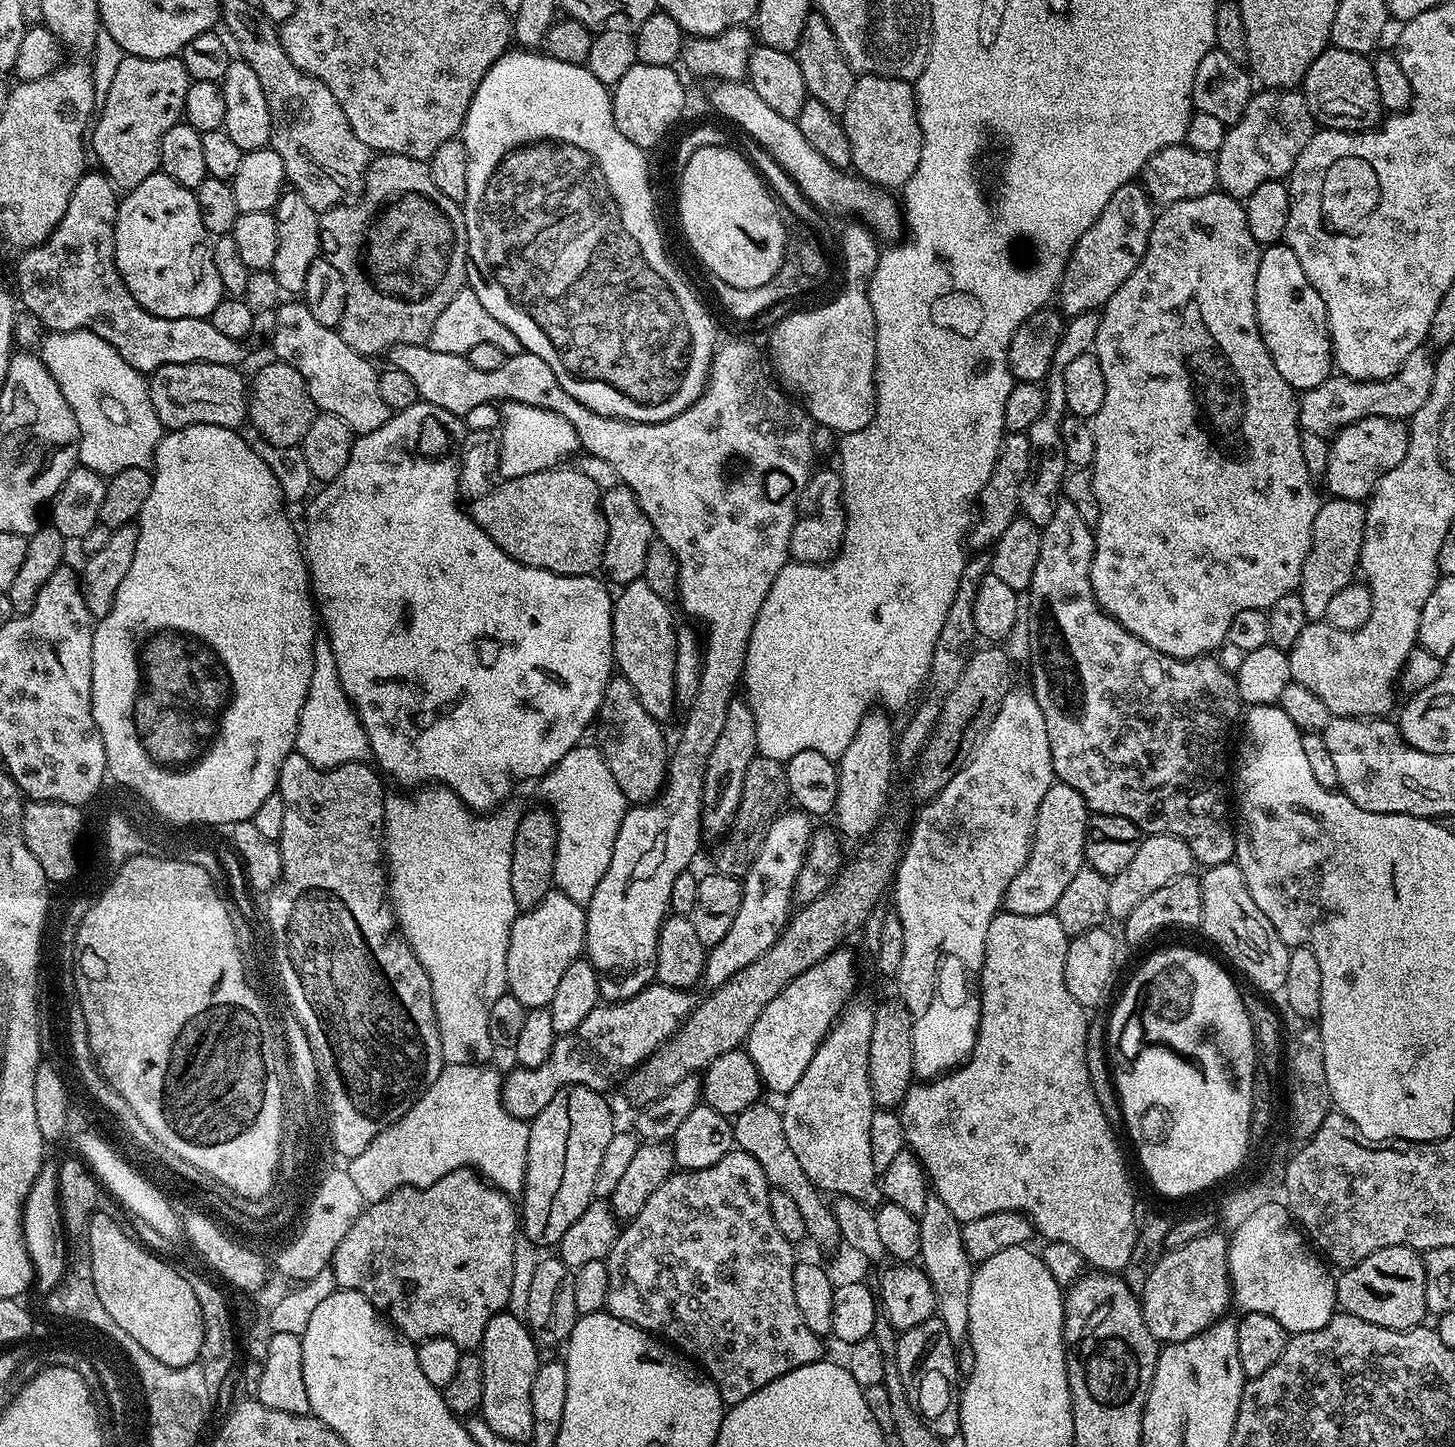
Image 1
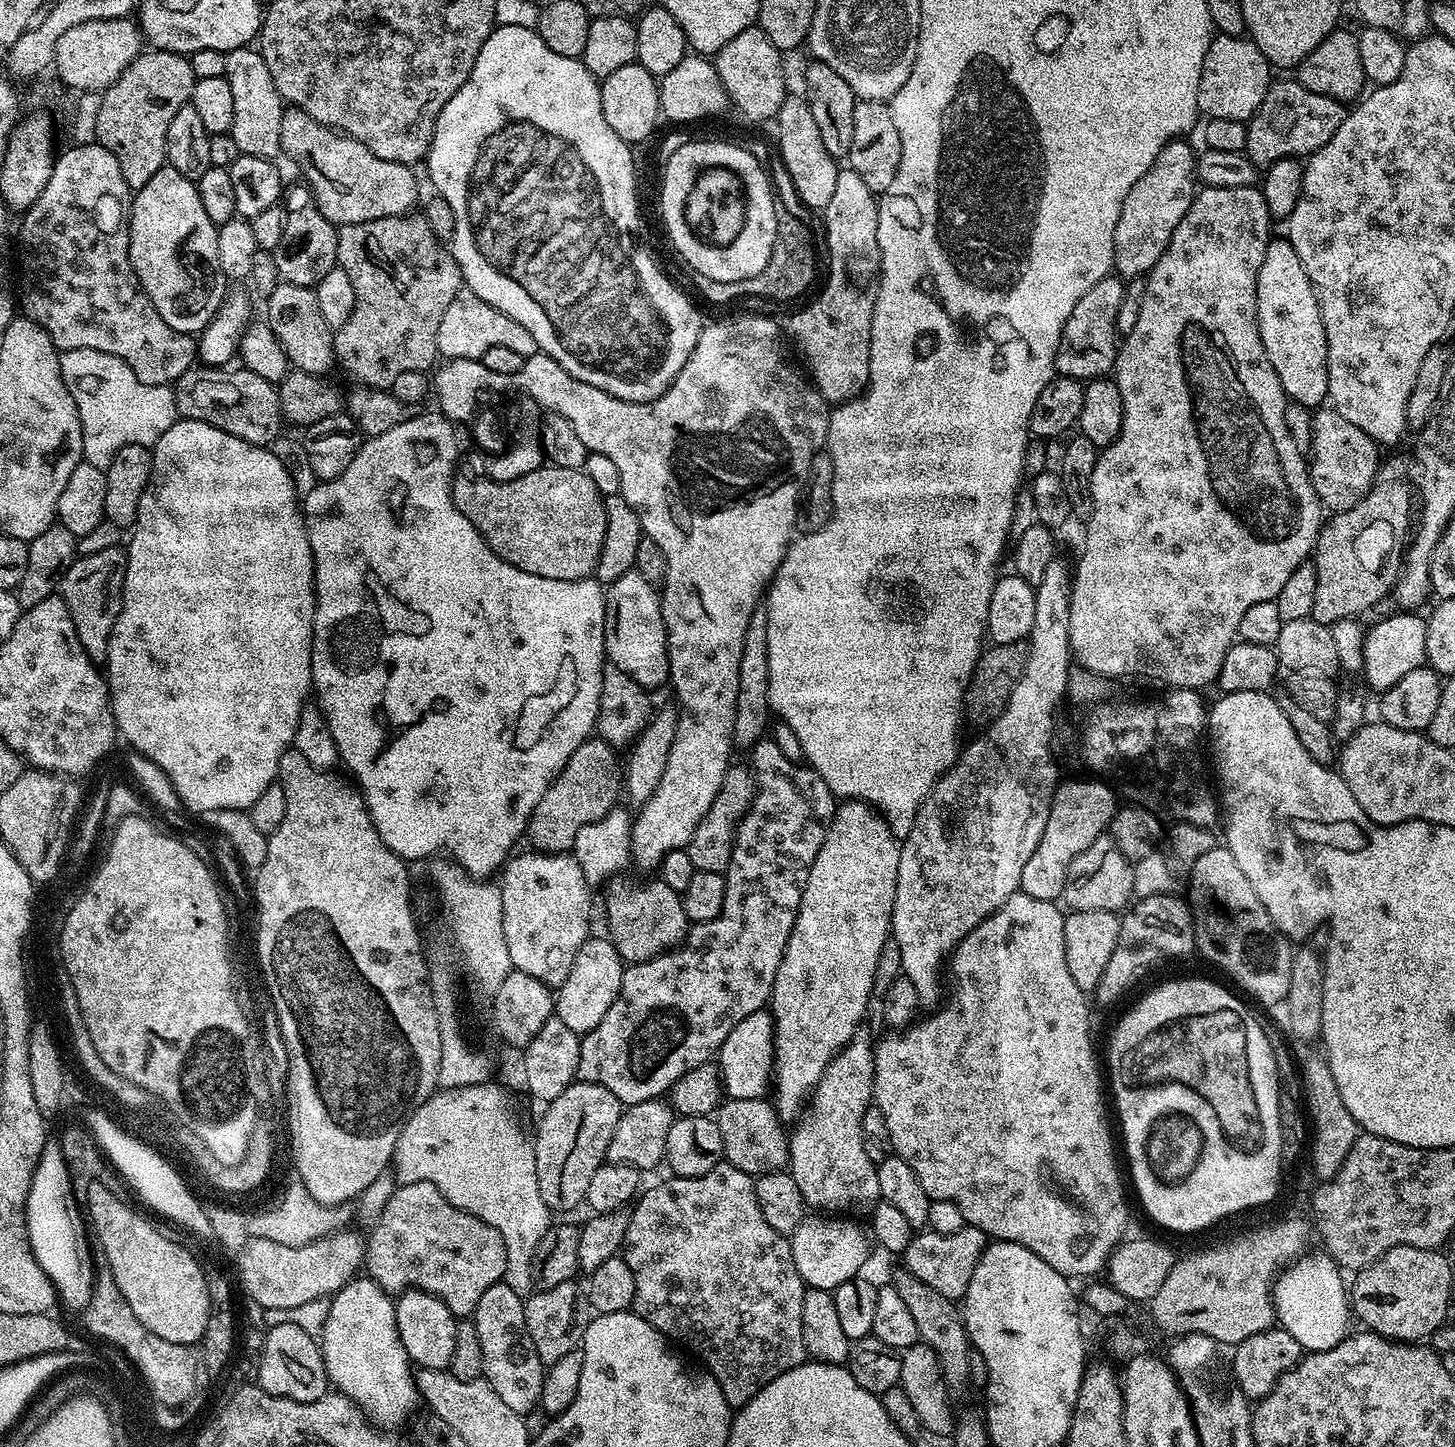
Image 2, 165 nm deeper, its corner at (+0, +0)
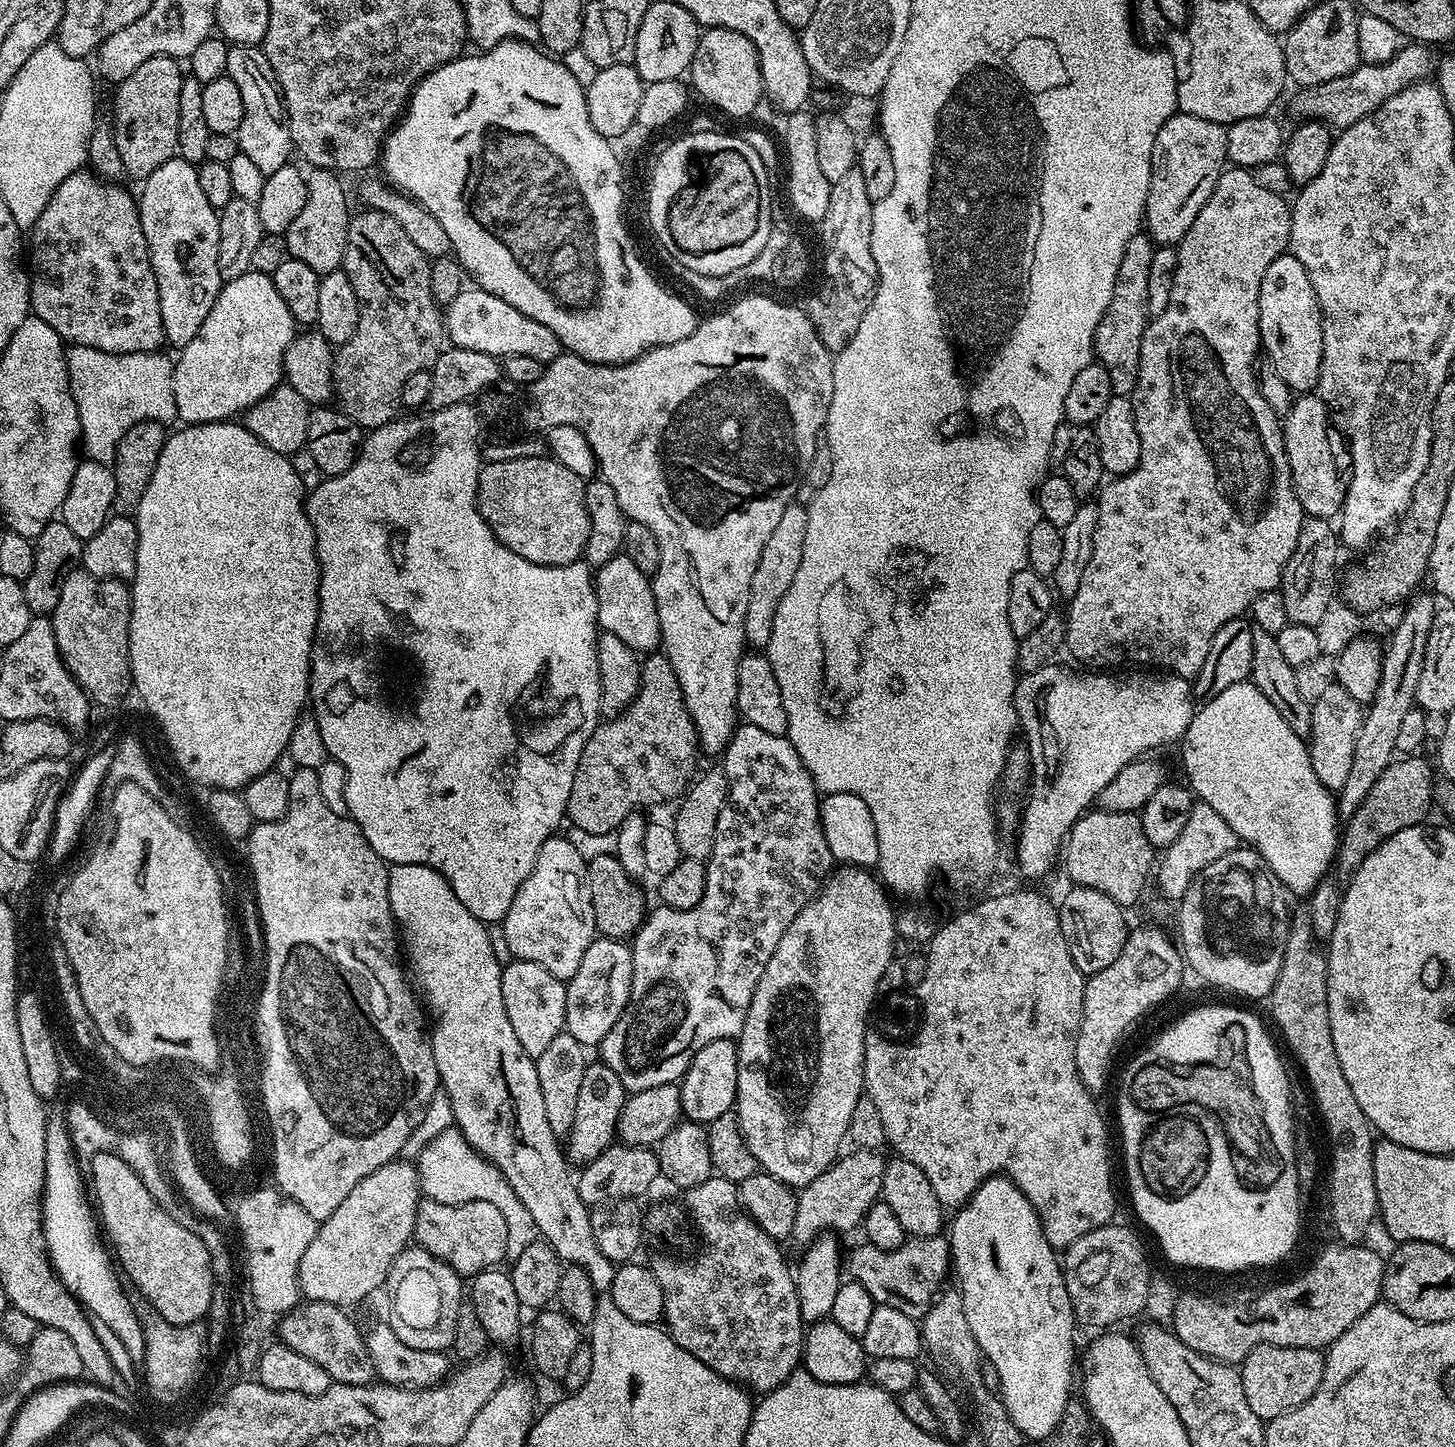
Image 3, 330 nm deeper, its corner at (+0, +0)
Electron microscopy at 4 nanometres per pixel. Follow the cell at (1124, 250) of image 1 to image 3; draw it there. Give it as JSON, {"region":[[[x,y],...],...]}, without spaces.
{"region":[[[1177,111],[1158,130],[1158,138],[1152,151],[1152,181],[1144,207],[1143,227],[1151,236],[1153,245],[1176,246],[1190,230],[1198,210],[1206,206],[1221,172],[1226,167],[1227,127],[1223,124],[1206,122],[1206,118],[1194,118]]]}

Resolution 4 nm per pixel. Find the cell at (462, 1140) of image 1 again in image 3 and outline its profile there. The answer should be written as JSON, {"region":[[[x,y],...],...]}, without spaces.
{"region":[[[453,1126],[447,1128],[422,1154],[416,1157],[416,1173],[420,1175],[420,1191],[427,1199],[443,1204],[465,1204],[466,1202],[490,1202],[490,1206],[498,1206],[502,1218],[506,1218],[506,1250],[507,1259],[514,1261],[526,1246],[530,1246],[540,1236],[540,1231],[531,1216],[530,1210],[522,1206],[522,1198],[514,1194],[510,1182],[487,1158],[478,1154],[470,1142]]]}

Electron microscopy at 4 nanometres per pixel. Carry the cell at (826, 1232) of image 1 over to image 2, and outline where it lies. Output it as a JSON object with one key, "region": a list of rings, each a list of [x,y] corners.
{"region":[[[738,1098],[725,1099],[715,1109],[714,1119],[722,1134],[724,1160],[738,1170],[755,1178],[769,1170],[780,1170],[789,1163],[789,1133],[783,1130],[782,1121],[776,1109],[767,1099]]]}

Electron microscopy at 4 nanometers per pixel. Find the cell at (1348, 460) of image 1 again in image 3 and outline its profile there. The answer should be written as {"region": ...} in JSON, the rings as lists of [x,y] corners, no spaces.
{"region":[[[1316,394],[1297,395],[1293,399],[1292,408],[1283,417],[1282,431],[1284,433],[1284,445],[1286,446],[1286,458],[1290,462],[1290,474],[1294,482],[1294,490],[1298,494],[1298,502],[1302,506],[1305,517],[1327,521],[1339,517],[1344,507],[1348,487],[1352,481],[1352,455],[1343,432],[1330,419],[1328,405]]]}

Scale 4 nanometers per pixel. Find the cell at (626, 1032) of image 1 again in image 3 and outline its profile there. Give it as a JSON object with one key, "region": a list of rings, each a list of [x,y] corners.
{"region":[[[744,722],[732,733],[732,740],[724,748],[722,753],[722,767],[728,779],[728,803],[725,804],[722,814],[718,818],[716,837],[712,853],[706,861],[706,894],[702,894],[702,902],[690,910],[674,910],[663,906],[645,915],[644,923],[640,925],[636,935],[631,937],[632,949],[632,998],[624,1007],[624,1013],[620,1021],[616,1023],[615,1031],[624,1032],[624,1040],[616,1044],[616,1057],[610,1060],[613,1068],[622,1070],[620,1081],[624,1084],[625,1093],[631,1094],[650,1090],[650,1086],[662,1086],[663,1084],[676,1084],[684,1075],[684,1071],[690,1066],[694,1054],[702,1050],[715,1040],[731,1040],[739,1037],[742,1026],[746,1022],[746,1014],[750,1010],[750,1002],[754,998],[754,990],[762,978],[762,970],[766,970],[766,962],[778,950],[778,942],[782,942],[782,934],[790,926],[790,922],[800,911],[807,906],[810,900],[816,897],[821,884],[828,879],[834,868],[834,861],[830,854],[830,846],[826,846],[826,834],[822,834],[822,822],[820,821],[821,793],[812,781],[812,776],[806,770],[802,758],[798,758],[798,750],[789,742],[787,735],[768,734],[760,730],[758,726]]]}

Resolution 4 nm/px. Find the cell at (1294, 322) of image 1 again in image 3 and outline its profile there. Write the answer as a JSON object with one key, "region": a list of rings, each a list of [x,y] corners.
{"region":[[[1285,254],[1270,262],[1266,278],[1262,278],[1258,318],[1260,343],[1267,363],[1274,366],[1278,377],[1293,393],[1311,393],[1320,382],[1324,320],[1320,317],[1320,303],[1306,274],[1306,266],[1302,266],[1296,256]]]}

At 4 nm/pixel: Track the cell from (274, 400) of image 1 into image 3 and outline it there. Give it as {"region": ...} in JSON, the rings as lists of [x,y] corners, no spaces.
{"region":[[[360,210],[360,213],[353,215],[348,221],[348,241],[346,242],[346,250],[344,251],[344,263],[342,270],[350,278],[350,286],[354,286],[354,294],[358,294],[358,306],[360,313],[358,314],[358,330],[354,330],[354,338],[350,338],[350,342],[339,345],[335,349],[334,359],[332,361],[332,382],[334,385],[334,396],[338,403],[339,411],[344,412],[350,417],[355,424],[360,425],[361,429],[371,430],[380,428],[383,424],[389,424],[392,420],[397,419],[398,413],[401,411],[402,405],[402,386],[406,383],[406,378],[410,378],[410,374],[415,372],[426,372],[435,364],[436,359],[440,357],[441,352],[446,347],[446,316],[442,311],[441,305],[436,303],[436,299],[430,294],[430,260],[424,255],[422,250],[418,250],[418,246],[414,246],[414,242],[410,242],[410,237],[406,235],[406,230],[402,230],[402,226],[398,226],[398,222],[394,218],[390,218],[381,212],[373,212],[371,210]]]}

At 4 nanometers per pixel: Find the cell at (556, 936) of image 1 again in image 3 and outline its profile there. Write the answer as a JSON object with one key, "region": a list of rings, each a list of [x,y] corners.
{"region":[[[554,834],[546,842],[542,842],[542,850],[538,850],[538,858],[534,862],[534,870],[522,882],[518,894],[514,894],[514,902],[510,902],[510,910],[505,914],[504,944],[508,947],[508,956],[538,962],[538,966],[550,970],[554,978],[567,982],[574,978],[578,965],[589,948],[590,942],[597,939],[596,923],[594,922],[594,906],[592,905],[592,891],[588,888],[588,866],[574,850],[574,846],[563,835]]]}

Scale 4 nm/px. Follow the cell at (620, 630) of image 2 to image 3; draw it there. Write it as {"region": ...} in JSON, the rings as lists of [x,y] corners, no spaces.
{"region":[[[623,554],[610,558],[602,567],[595,569],[596,601],[598,602],[597,625],[610,634],[618,634],[626,646],[638,654],[652,654],[661,647],[658,610],[652,593],[650,577],[642,574],[630,558]]]}

